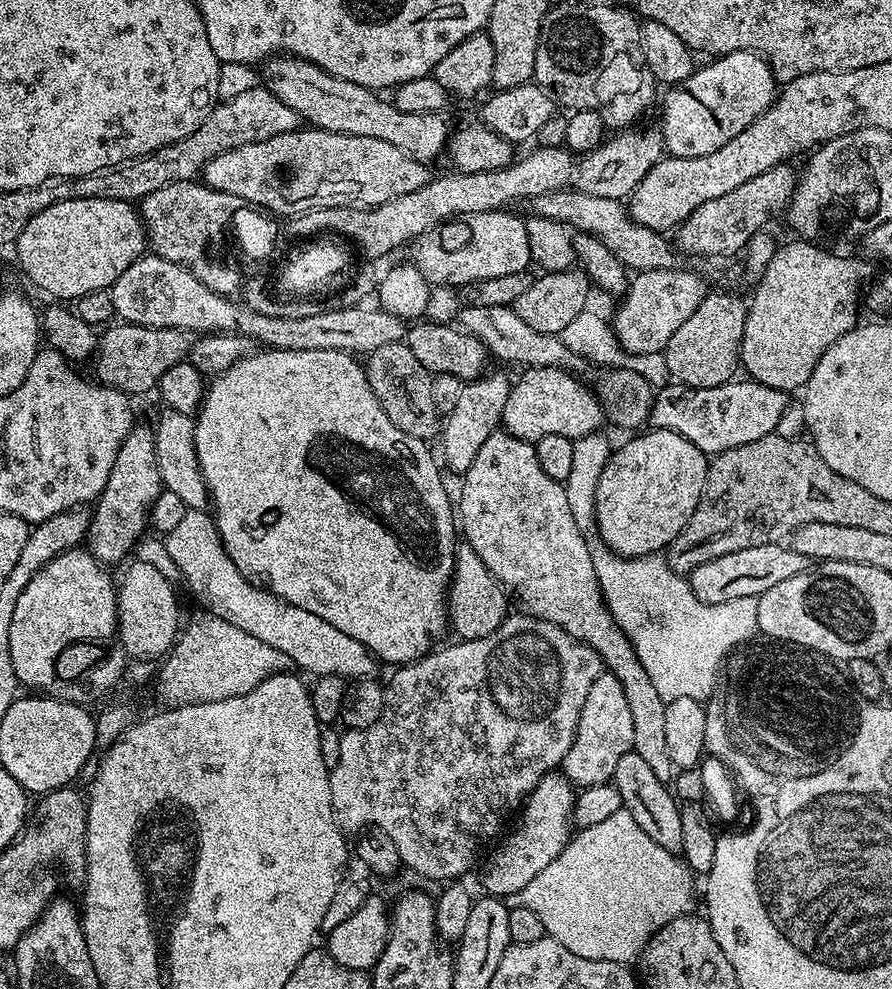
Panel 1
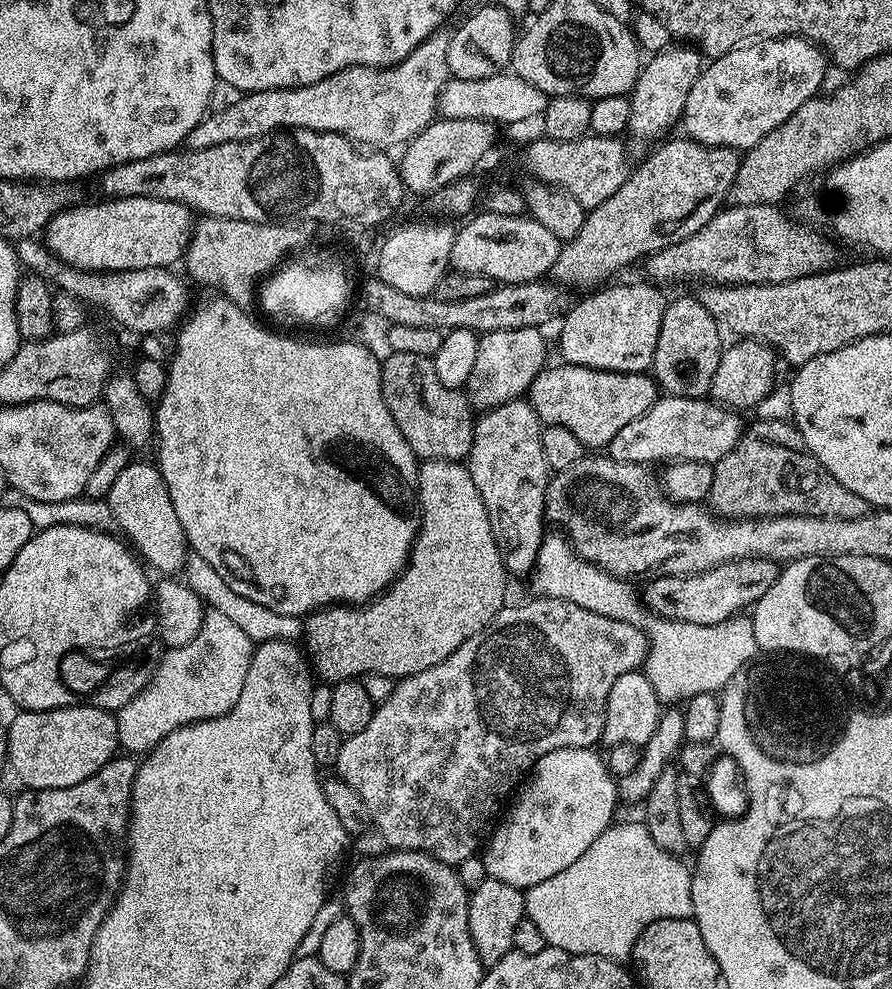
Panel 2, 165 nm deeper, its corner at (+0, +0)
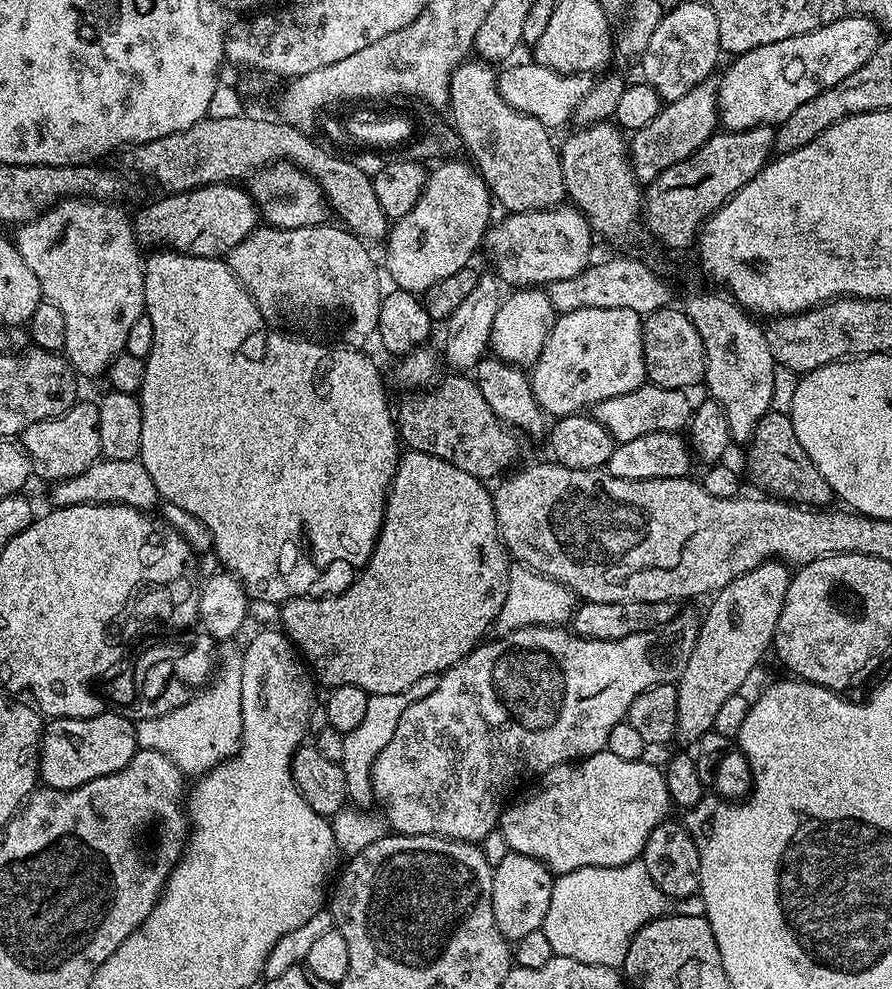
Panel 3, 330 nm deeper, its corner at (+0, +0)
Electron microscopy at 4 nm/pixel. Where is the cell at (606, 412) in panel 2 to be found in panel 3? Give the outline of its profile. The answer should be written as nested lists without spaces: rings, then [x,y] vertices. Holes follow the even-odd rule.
[[[645,382],[638,390],[630,390],[630,394],[618,394],[618,398],[606,398],[598,402],[591,409],[590,415],[606,428],[616,444],[625,444],[634,442],[634,438],[642,438],[642,434],[687,429],[694,411],[693,401],[688,401],[688,395],[682,388],[663,388]]]

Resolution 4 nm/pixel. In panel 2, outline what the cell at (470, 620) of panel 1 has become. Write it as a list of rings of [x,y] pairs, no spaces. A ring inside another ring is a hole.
[[[455,460],[423,461],[420,464],[418,512],[420,515],[420,530],[416,541],[412,543],[412,552],[408,556],[408,563],[404,565],[400,575],[396,577],[396,582],[391,584],[386,592],[380,593],[376,599],[368,601],[363,606],[329,606],[323,610],[311,613],[304,620],[304,635],[302,640],[303,643],[308,643],[306,655],[311,667],[314,669],[315,675],[321,681],[335,682],[337,680],[351,680],[363,677],[365,674],[390,676],[393,678],[422,674],[422,670],[426,670],[430,666],[438,666],[438,662],[442,662],[450,654],[454,654],[454,650],[458,650],[458,646],[462,646],[462,642],[474,638],[474,634],[478,634],[483,630],[500,613],[500,609],[505,607],[506,600],[504,600],[504,595],[508,592],[510,573],[504,567],[504,558],[500,555],[500,547],[498,546],[496,535],[492,529],[492,523],[488,517],[486,502],[482,502],[482,494],[478,494],[478,486],[474,486],[474,478],[470,478],[467,467]]]

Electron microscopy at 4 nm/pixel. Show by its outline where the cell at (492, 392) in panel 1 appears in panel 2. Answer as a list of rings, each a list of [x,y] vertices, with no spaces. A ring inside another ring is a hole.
[[[538,328],[522,330],[494,330],[485,332],[478,342],[478,358],[474,358],[474,370],[466,385],[466,395],[473,409],[487,410],[497,408],[511,400],[521,399],[529,386],[546,367],[544,359],[548,356],[545,333]]]

